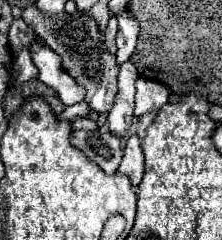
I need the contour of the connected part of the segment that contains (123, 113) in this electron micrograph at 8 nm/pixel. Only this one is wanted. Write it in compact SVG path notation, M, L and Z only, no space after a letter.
M131 61L121 65L119 71L119 93L115 97L115 107L107 115L109 133L123 137L133 129L133 101L135 101L135 79L137 69Z

